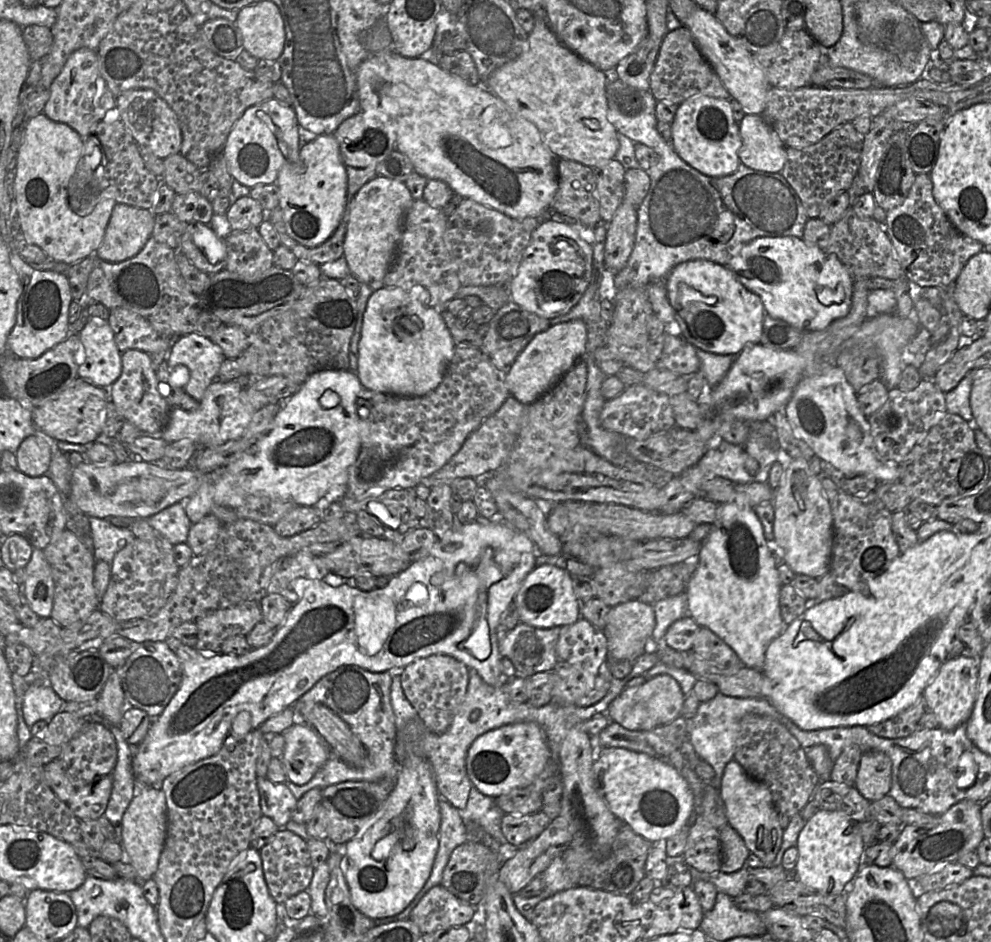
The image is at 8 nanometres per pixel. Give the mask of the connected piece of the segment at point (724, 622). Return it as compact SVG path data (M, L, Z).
M718 504L716 511L716 519L710 524L711 529L708 536L704 539L698 554L699 562L694 574L692 575L687 587L684 591L687 599L688 615L696 621L700 627L706 627L722 639L731 649L737 654L743 664L750 669L761 669L764 666L766 651L773 640L775 640L784 630L786 624L783 622L780 615L780 588L781 582L777 566L766 545L762 525L754 513L753 509L739 508L735 504Z

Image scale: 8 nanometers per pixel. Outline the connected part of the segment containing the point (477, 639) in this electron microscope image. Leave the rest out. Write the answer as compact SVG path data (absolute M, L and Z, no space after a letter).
M494 519L494 520L476 520L472 523L469 523L469 524L463 524L461 529L459 529L458 531L450 529L441 539L439 539L439 541L435 544L435 546L431 549L431 551L429 552L429 554L427 556L423 557L420 560L413 561L404 570L402 570L399 574L392 576L388 585L384 588L373 589L369 592L365 592L365 591L362 591L362 590L358 589L357 587L355 587L355 585L349 585L348 583L342 583L340 586L335 587L335 586L331 586L331 585L327 584L325 581L314 582L314 581L310 581L310 580L306 580L306 579L296 580L299 587L304 587L305 588L304 593L303 593L303 597L297 603L292 605L289 613L286 616L286 619L277 628L272 640L267 645L265 645L263 647L260 647L260 648L257 648L257 649L251 649L248 653L246 653L244 655L236 656L236 655L228 655L228 654L201 653L201 652L197 651L195 648L184 645L183 643L181 643L179 640L177 640L175 638L168 637L165 640L166 644L171 649L171 651L179 658L179 660L181 662L182 682L181 682L180 688L178 689L176 694L173 696L173 698L171 699L171 701L169 702L169 704L167 705L165 710L151 724L151 726L148 730L148 733L147 733L146 737L144 738L144 740L142 741L142 743L139 744L137 747L132 749L132 769L133 769L135 779L146 783L149 786L158 787L163 782L163 780L165 778L167 778L168 776L170 776L171 774L181 770L182 768L184 768L184 767L186 767L190 764L193 764L193 763L195 763L199 760L202 760L202 759L205 759L205 758L208 758L210 756L215 755L222 748L226 738L228 736L232 736L231 735L232 723L233 723L234 719L238 716L239 713L247 712L247 713L250 714L250 727L251 727L250 731L252 731L254 729L258 729L270 717L280 713L281 711L283 711L287 707L292 707L298 701L298 699L301 696L303 696L307 691L309 691L322 677L324 677L325 675L337 670L341 666L357 665L357 666L362 667L362 668L364 668L368 671L371 671L371 672L385 672L385 671L388 671L389 669L395 668L395 667L404 668L408 664L410 664L413 661L415 661L417 659L420 659L420 658L425 658L425 657L428 657L428 656L431 656L431 655L437 655L437 654L445 654L445 655L452 656L455 659L461 661L469 669L475 669L479 673L481 678L487 684L492 685L492 686L502 684L502 677L504 677L504 675L503 675L503 672L502 672L501 659L502 659L503 656L501 656L501 654L499 652L499 647L498 647L499 641L498 641L498 636L497 636L497 628L500 624L501 617L502 617L504 611L514 601L518 591L520 590L520 588L522 586L522 583L523 583L524 579L537 566L536 565L536 557L538 555L542 555L542 554L538 554L538 550L537 550L537 547L534 544L534 542L527 535L525 535L524 533L514 529L509 524L507 524L507 523L501 521L501 520L498 520L498 519Z

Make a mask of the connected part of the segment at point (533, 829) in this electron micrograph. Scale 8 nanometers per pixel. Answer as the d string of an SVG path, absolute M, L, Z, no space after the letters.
M543 812L532 815L504 814L501 829L507 841L515 847L524 847L538 837L552 820Z

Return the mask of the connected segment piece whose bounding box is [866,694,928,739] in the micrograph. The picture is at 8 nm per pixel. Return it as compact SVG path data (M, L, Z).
M923 694L909 708L883 722L866 726L867 730L888 739L905 738L919 729L919 721L928 711Z

